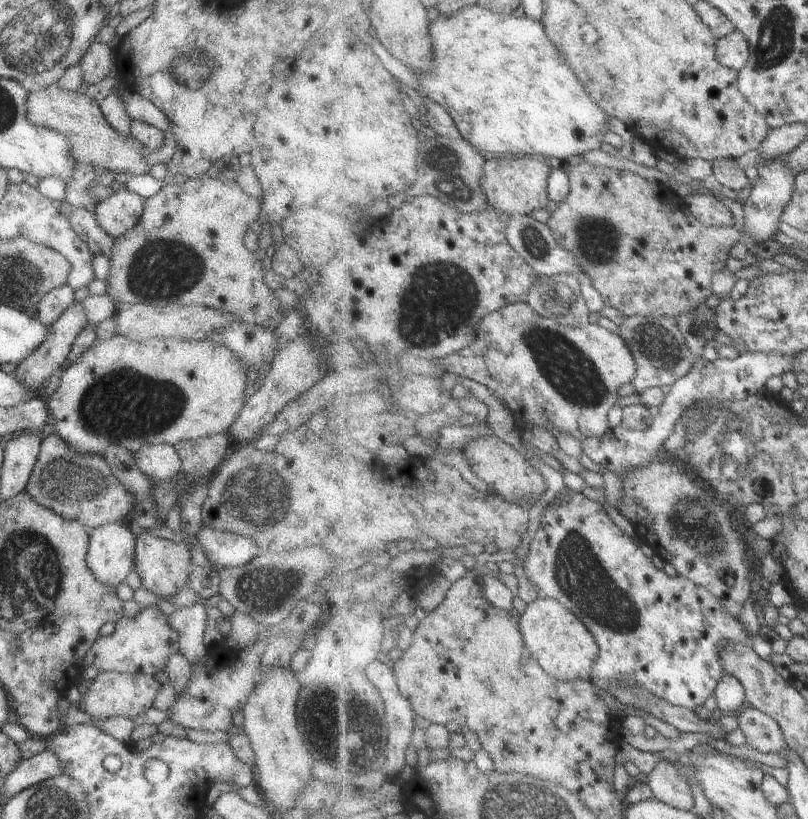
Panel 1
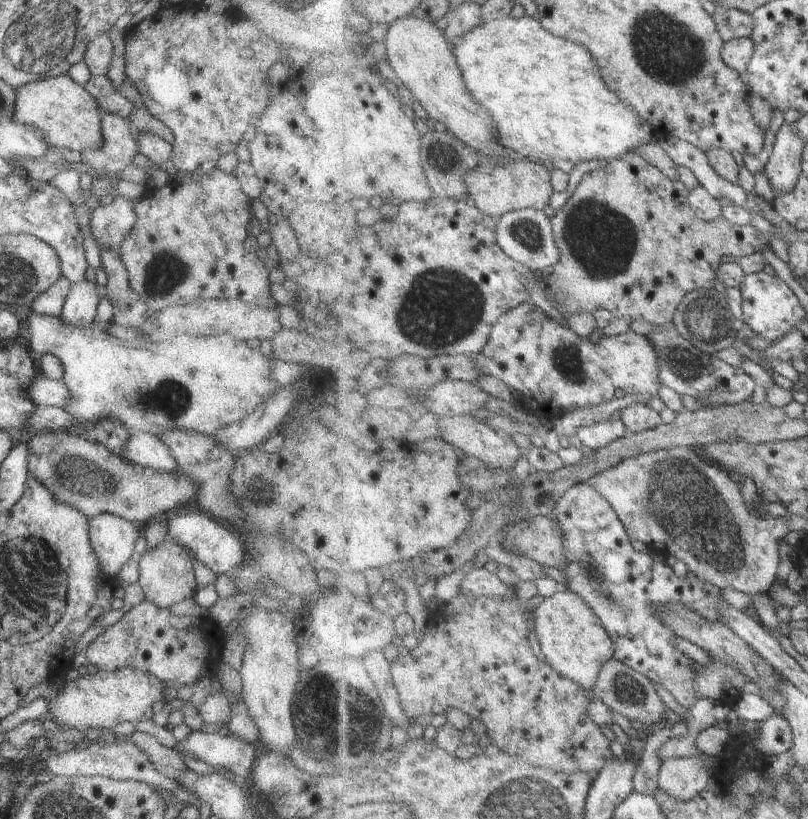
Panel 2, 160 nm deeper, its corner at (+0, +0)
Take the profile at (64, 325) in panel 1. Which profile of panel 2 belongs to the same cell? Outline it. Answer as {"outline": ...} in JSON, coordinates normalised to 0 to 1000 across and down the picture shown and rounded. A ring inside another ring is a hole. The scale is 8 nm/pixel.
{"outline":[[[104,341],[89,347],[74,381],[74,391],[87,400],[111,399],[120,382],[121,366],[119,348],[114,344]]]}

